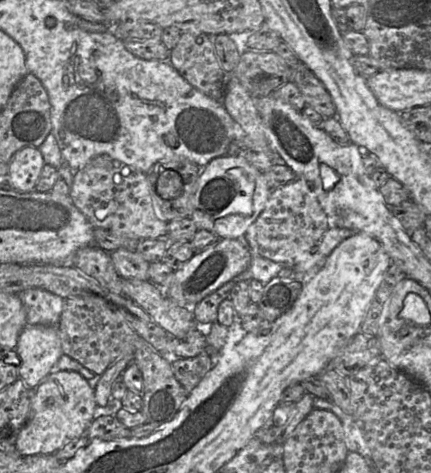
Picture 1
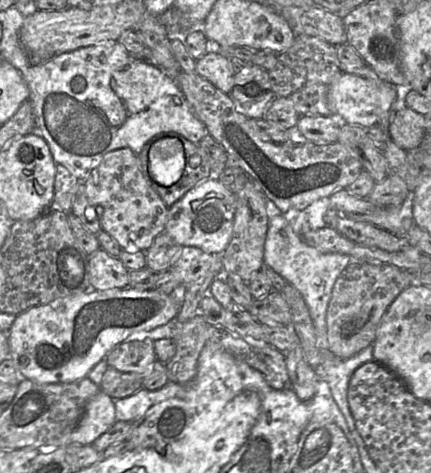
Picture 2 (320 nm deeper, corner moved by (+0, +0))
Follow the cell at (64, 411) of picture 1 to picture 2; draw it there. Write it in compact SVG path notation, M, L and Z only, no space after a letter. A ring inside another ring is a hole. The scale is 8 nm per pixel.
M100 390L86 404L70 443L91 445L116 422L114 400Z

